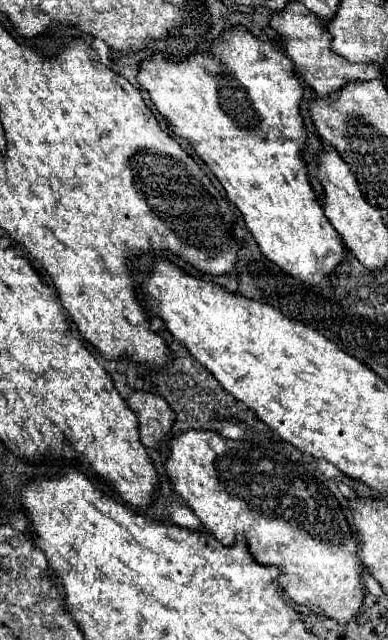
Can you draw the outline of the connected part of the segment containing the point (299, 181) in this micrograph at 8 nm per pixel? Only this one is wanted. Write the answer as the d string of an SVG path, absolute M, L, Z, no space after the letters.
M233 25L217 39L203 41L201 49L185 59L175 59L167 53L155 53L141 61L137 81L149 91L155 109L167 119L171 131L183 137L193 151L207 163L219 183L225 187L231 203L243 213L247 229L255 237L267 259L277 263L285 273L299 277L307 285L327 285L327 277L341 263L343 241L323 215L321 205L307 181L307 169L301 151L307 133L299 113L303 87L293 75L293 63L269 39L257 39L247 27Z

